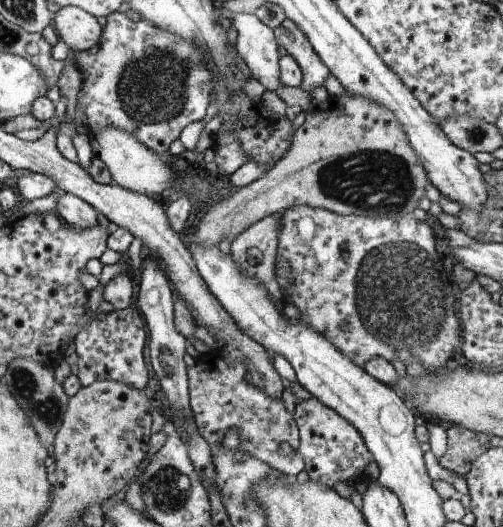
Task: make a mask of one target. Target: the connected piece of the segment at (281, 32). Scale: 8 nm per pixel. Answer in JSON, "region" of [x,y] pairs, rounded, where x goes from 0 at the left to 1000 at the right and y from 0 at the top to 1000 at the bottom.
{"region":[[[569,32],[563,44],[543,55],[549,80],[571,95],[596,123],[602,154],[598,167],[618,175],[632,163],[644,163],[648,148],[658,140],[644,116],[628,102],[624,89],[592,47]]]}

